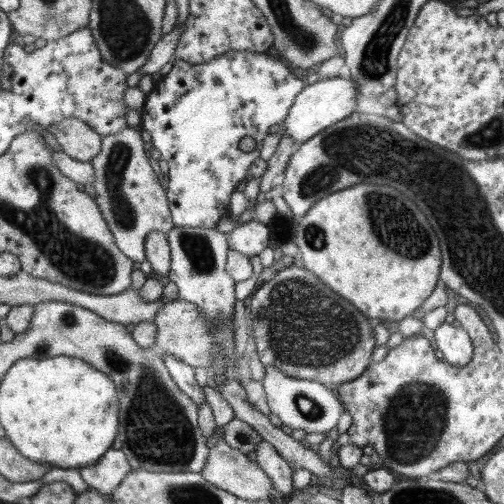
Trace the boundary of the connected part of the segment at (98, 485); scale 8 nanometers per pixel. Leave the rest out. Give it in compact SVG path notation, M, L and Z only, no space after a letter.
M109 448L96 464L79 468L80 474L89 486L102 496L111 496L130 470L122 450Z

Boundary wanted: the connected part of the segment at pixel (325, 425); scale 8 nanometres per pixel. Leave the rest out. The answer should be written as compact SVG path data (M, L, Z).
M266 367L266 376L261 380L272 414L279 416L282 423L293 430L302 429L307 434L323 434L331 431L344 412L342 404L331 392L331 388L320 382L296 379L279 372L275 367Z

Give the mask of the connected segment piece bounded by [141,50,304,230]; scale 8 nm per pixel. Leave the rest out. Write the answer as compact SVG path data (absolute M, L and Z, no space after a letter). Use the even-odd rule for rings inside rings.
M230 50L200 65L173 60L172 69L154 84L141 110L142 129L152 138L150 146L159 152L170 167L167 198L173 226L216 229L220 219L228 215L230 195L236 190L236 185L246 178L246 171L252 162L260 158L262 142L270 127L283 124L288 109L302 89L304 82L292 74L286 63L266 52ZM244 136L256 142L257 146L250 152L243 152L238 147Z

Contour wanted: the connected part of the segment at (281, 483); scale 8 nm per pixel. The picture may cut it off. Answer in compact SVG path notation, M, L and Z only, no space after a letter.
M263 440L256 446L257 463L270 478L272 486L276 488L277 494L286 496L293 492L293 471L287 460L284 460L278 450Z

